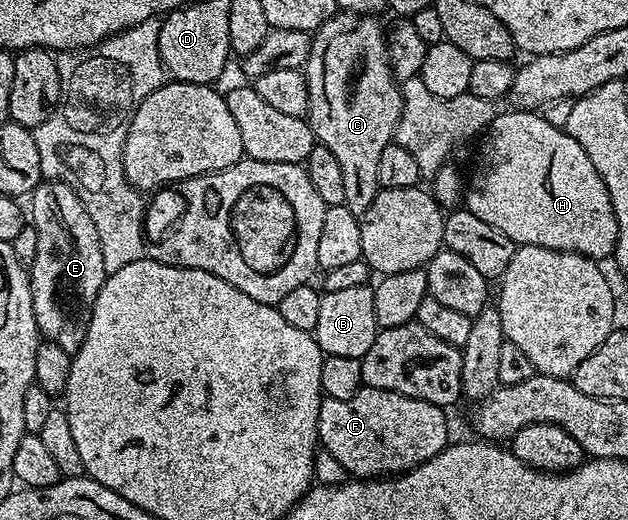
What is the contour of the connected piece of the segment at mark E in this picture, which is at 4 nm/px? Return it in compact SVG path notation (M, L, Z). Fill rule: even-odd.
M45 179L30 193L31 200L30 224L38 234L38 254L34 254L30 265L36 327L40 329L40 335L47 343L57 344L62 350L75 354L86 338L92 307L98 298L98 290L102 290L106 279L102 262L102 246L98 242L98 230L94 230L94 222L90 219L90 214L86 214L86 206L78 198L78 194L71 186L60 180Z

